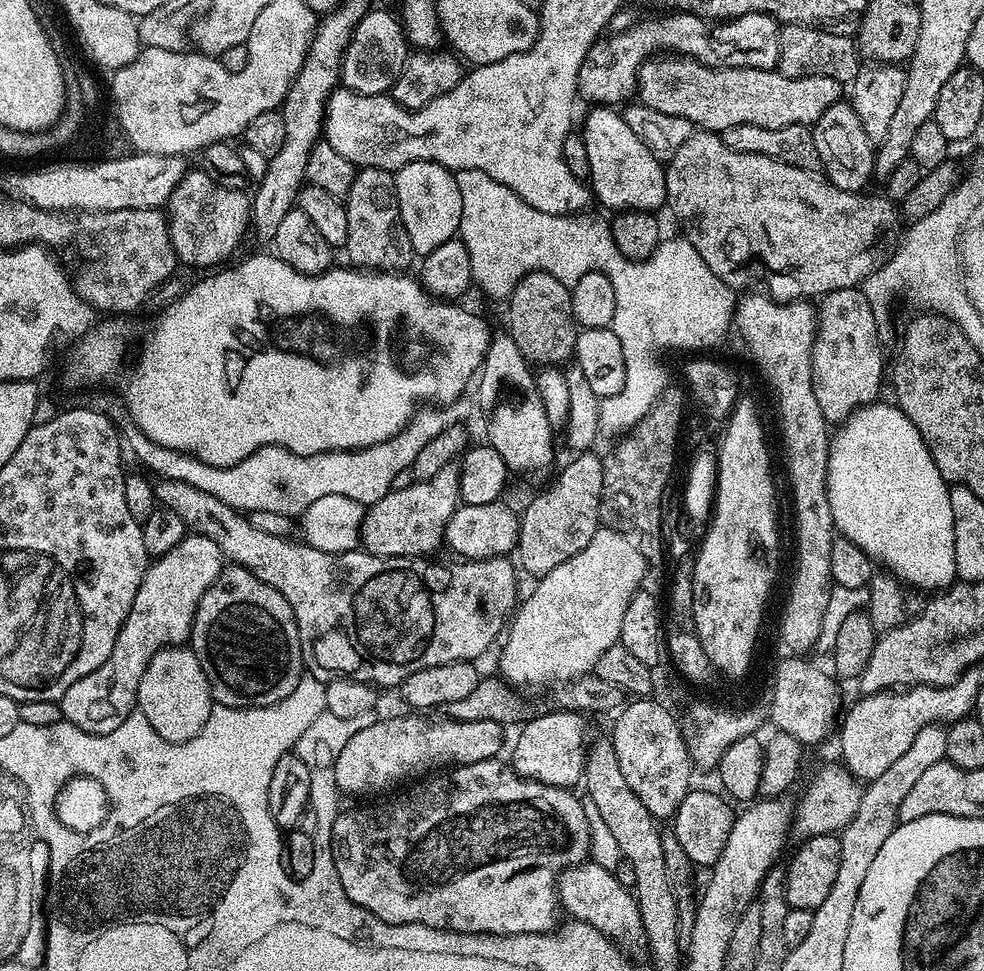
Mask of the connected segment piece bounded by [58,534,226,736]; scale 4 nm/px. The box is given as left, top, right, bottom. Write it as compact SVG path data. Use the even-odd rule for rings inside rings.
M195 534L185 535L184 540L178 542L178 546L174 546L174 550L170 550L165 556L155 557L144 572L138 594L134 594L134 606L130 606L130 614L126 614L122 630L118 630L118 638L114 642L114 650L110 650L110 658L106 658L106 662L102 662L98 670L86 674L86 678L78 678L78 682L74 682L74 686L70 686L66 694L62 694L58 701L61 717L75 728L95 736L118 730L118 726L122 726L122 722L126 722L128 715L137 707L138 686L142 682L142 674L146 674L146 666L150 666L158 650L183 645L191 637L198 602L224 567L226 558L218 550L218 546L210 542L210 538Z

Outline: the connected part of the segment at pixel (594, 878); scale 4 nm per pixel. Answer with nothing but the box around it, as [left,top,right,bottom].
[556,862,641,942]

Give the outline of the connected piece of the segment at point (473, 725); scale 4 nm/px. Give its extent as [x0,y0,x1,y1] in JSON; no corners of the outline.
[336,714,505,796]

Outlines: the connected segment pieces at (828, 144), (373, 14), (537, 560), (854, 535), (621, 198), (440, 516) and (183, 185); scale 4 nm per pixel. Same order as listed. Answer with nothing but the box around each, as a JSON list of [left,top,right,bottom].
[[811,102,876,192],[340,7,410,96],[514,450,604,578],[828,402,957,594],[582,106,668,213],[360,462,462,558],[166,170,252,269]]

